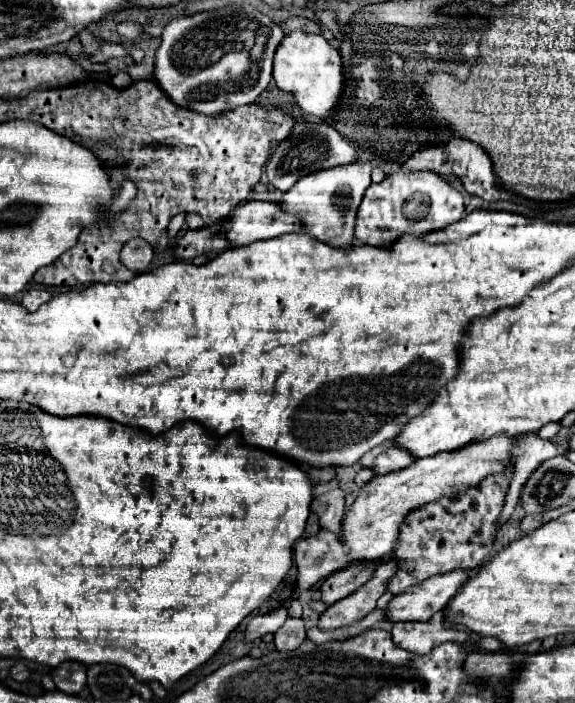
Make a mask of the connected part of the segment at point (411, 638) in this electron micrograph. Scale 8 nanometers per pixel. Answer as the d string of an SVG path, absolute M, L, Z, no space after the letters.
M437 612L429 622L397 622L393 624L391 638L399 648L415 654L429 654L435 646L445 642L469 644L469 634L443 626L443 612Z

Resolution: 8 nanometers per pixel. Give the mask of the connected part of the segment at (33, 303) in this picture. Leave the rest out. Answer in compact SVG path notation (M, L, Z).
M31 288L31 290L27 290L25 294L23 294L23 300L21 300L21 306L25 306L27 310L31 310L31 312L35 312L43 302L47 302L51 298L51 294L49 292L45 292L45 290L35 290L35 288Z

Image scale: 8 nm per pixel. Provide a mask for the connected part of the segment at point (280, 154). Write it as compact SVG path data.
M299 122L293 126L291 134L275 148L273 156L267 162L265 174L269 184L273 184L277 190L285 192L297 182L297 178L317 172L317 170L327 170L333 166L347 166L357 162L357 152L355 146L345 140L333 126L325 122Z

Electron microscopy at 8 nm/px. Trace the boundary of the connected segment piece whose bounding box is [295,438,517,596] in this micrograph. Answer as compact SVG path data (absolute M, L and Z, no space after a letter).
M493 438L489 442L479 442L465 446L453 454L437 454L433 458L415 460L411 466L371 478L347 510L341 522L341 534L329 530L319 530L315 536L303 538L295 544L295 564L297 564L297 584L295 592L307 592L313 586L321 584L333 572L345 570L355 562L377 562L383 560L397 542L397 526L409 510L433 502L441 496L455 496L467 486L475 486L481 478L505 470L509 464L509 452L515 446L517 438Z

